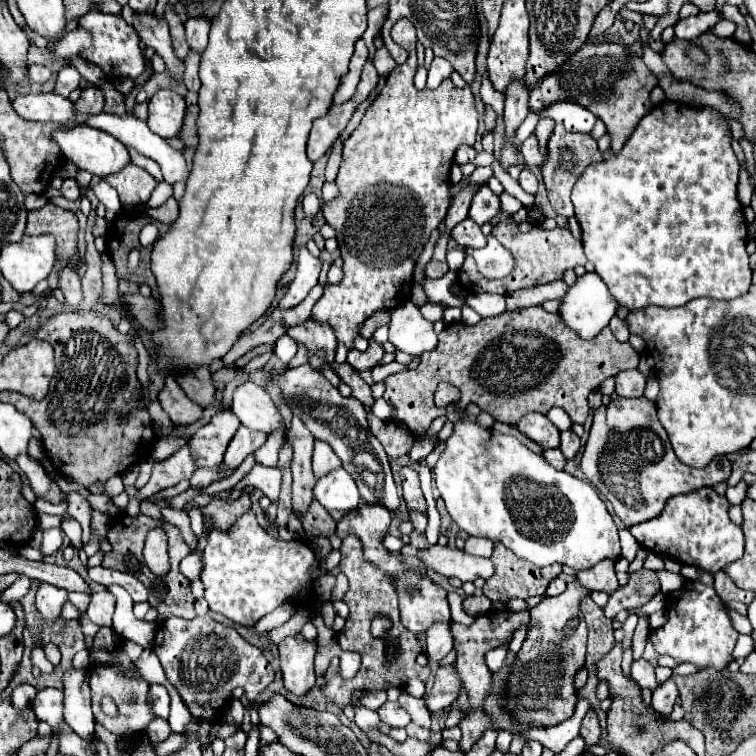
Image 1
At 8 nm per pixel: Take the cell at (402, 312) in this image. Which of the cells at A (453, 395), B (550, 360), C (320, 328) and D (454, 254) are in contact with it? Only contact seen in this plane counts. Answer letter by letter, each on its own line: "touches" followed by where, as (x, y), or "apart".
A: apart
B: touches (434, 348)
C: apart
D: apart

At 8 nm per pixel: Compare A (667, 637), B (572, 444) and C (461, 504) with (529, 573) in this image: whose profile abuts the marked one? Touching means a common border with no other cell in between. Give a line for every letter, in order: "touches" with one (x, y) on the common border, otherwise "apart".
A: apart
B: apart
C: touches (523, 557)

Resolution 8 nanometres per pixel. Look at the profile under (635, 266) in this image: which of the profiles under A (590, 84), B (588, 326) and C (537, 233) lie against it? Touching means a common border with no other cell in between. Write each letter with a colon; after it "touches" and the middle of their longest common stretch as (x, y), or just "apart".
A: touches (634, 130)
B: touches (607, 288)
C: touches (584, 250)

